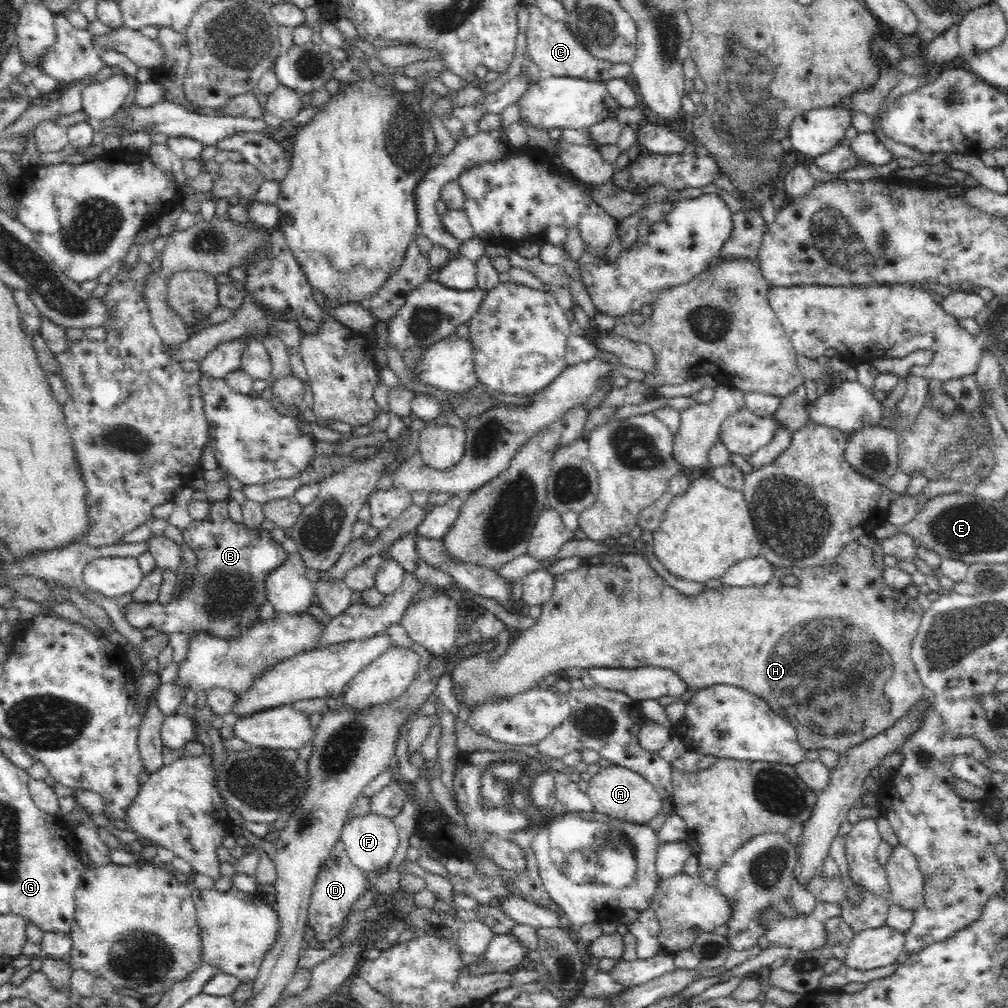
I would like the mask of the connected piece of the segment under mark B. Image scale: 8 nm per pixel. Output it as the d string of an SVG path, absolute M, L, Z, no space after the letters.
M220 501L212 503L207 519L192 521L186 530L182 531L185 544L194 551L198 557L196 564L196 576L190 580L188 588L184 588L177 600L171 600L166 605L148 605L146 602L130 600L126 606L122 606L122 615L132 627L143 630L148 627L155 628L159 632L172 633L184 632L209 632L220 638L236 638L240 630L252 626L254 622L261 620L258 613L260 604L266 602L264 578L281 566L286 560L286 552L281 544L272 540L270 533L263 527L251 530L246 529L244 523L235 523L230 520L227 511L227 503Z

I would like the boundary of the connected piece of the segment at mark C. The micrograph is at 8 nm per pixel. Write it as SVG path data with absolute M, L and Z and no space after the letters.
M536 6L528 7L530 20L525 32L527 56L532 59L545 76L564 76L582 78L588 81L602 81L604 84L612 78L626 78L632 73L631 64L608 62L596 58L570 31L568 22L546 17Z

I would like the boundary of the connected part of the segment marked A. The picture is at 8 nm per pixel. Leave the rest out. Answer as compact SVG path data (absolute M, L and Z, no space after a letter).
M602 763L598 774L589 781L586 793L594 811L628 823L649 824L663 810L663 798L649 780L640 773L616 764Z

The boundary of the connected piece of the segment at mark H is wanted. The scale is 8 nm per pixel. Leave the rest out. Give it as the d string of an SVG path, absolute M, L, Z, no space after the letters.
M638 538L632 540L632 546L640 551L641 554L599 553L582 558L583 562L576 570L562 572L562 574L555 576L552 596L548 602L541 606L540 616L530 628L523 630L520 636L508 644L504 654L494 658L490 656L490 652L480 652L460 660L450 673L452 695L455 696L459 705L462 703L470 710L474 710L474 708L480 708L484 704L500 702L504 698L508 700L508 698L512 698L512 696L516 696L515 694L520 694L522 691L544 686L547 676L567 668L581 670L591 669L592 667L622 667L628 669L640 666L658 667L674 671L686 683L686 690L682 692L680 698L664 696L657 699L658 703L665 708L674 702L690 703L694 693L707 686L722 684L741 686L765 700L768 707L774 710L774 713L785 718L786 722L790 723L790 726L795 726L797 739L805 749L814 751L819 748L828 748L834 750L840 756L845 755L849 748L858 746L860 743L874 738L877 734L883 734L889 726L906 716L922 696L928 698L931 696L930 691L920 681L910 656L911 646L923 617L922 608L916 600L908 597L903 591L896 590L884 583L883 571L874 567L875 558L873 558L872 549L865 548L858 541L850 542L849 545L846 545L842 549L840 558L828 568L814 568L814 570L805 571L798 566L792 567L790 574L798 578L798 586L791 587L778 582L778 574L776 574L776 568L774 568L774 576L765 585L751 587L722 585L718 589L706 588L705 591L695 597L682 595L654 571L647 559L648 555L645 553L653 552L652 542L646 542Z

